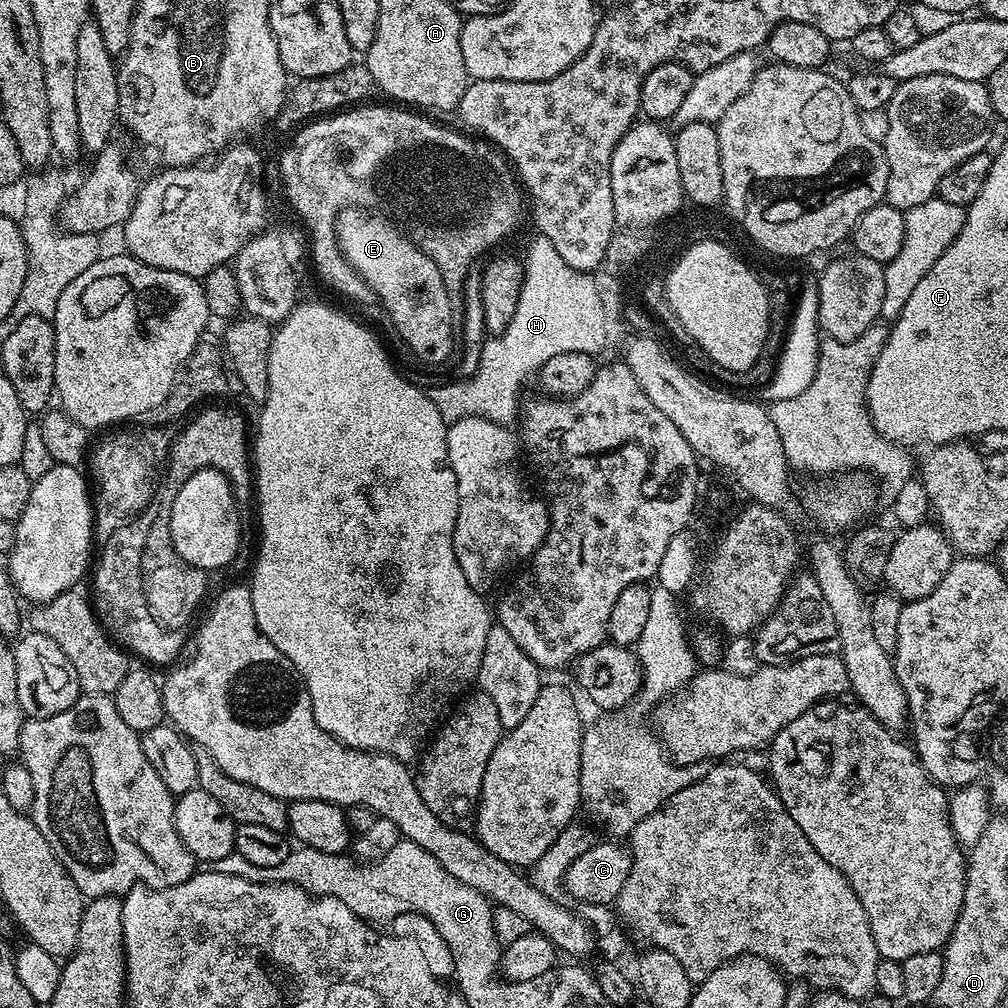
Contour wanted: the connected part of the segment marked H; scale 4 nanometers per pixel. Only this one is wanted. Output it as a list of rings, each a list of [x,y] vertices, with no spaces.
[[[536,234],[533,237],[528,244],[528,257],[524,256],[522,260],[524,281],[517,310],[514,311],[509,326],[495,338],[485,339],[480,361],[472,376],[456,378],[453,384],[440,384],[437,388],[427,389],[428,397],[434,402],[434,406],[438,406],[438,414],[442,414],[445,422],[461,420],[467,416],[484,416],[487,420],[493,420],[495,424],[507,425],[517,419],[518,409],[522,404],[520,387],[527,382],[528,376],[535,377],[549,358],[571,352],[595,357],[596,352],[605,351],[610,325],[608,316],[604,313],[604,300],[592,281],[593,277],[589,273],[566,266],[562,254],[554,250],[554,246],[545,236]]]

